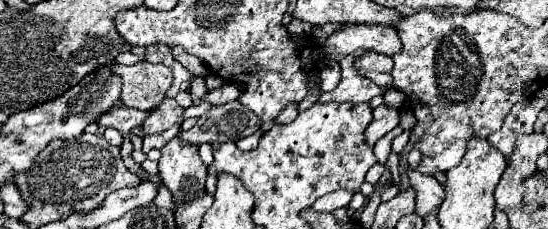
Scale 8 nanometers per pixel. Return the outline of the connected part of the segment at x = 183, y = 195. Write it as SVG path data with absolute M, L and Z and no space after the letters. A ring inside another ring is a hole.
M179 136L171 138L161 150L159 176L171 190L177 206L195 198L195 194L203 194L207 174L205 164L199 158L199 146L187 144L179 140Z

